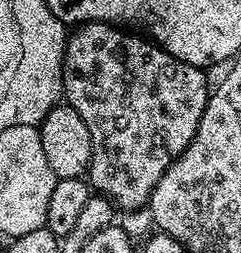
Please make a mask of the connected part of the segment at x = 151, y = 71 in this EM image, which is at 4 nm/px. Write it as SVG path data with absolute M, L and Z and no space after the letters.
M104 21L85 22L69 34L64 63L62 64L62 91L65 104L71 105L80 114L80 119L84 119L84 124L88 126L88 135L92 135L92 163L88 174L88 184L95 194L106 197L111 205L119 210L138 209L141 205L143 208L149 202L152 191L156 187L156 183L160 183L164 171L168 171L170 164L185 153L188 143L192 143L192 139L196 135L196 129L200 127L204 107L212 92L211 82L206 82L206 77L202 73L205 72L199 66L189 65L172 55L168 55L168 51L164 51L145 36L135 35L125 28Z

